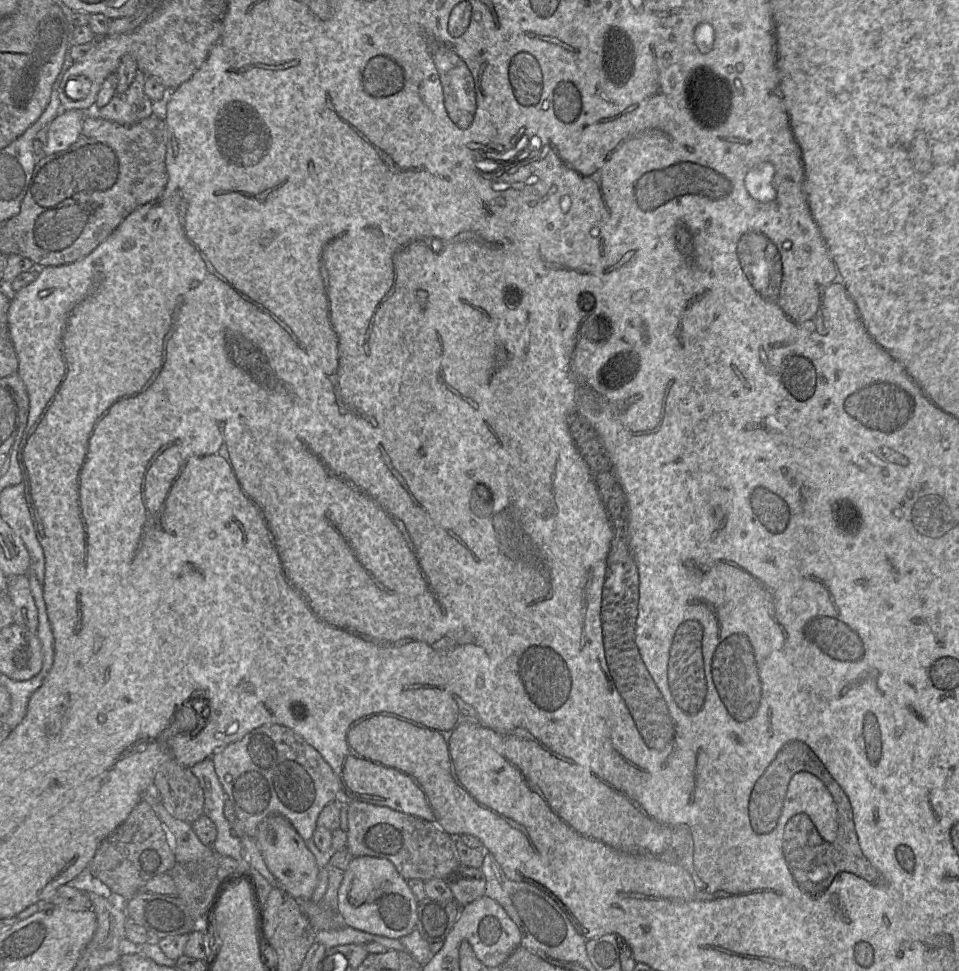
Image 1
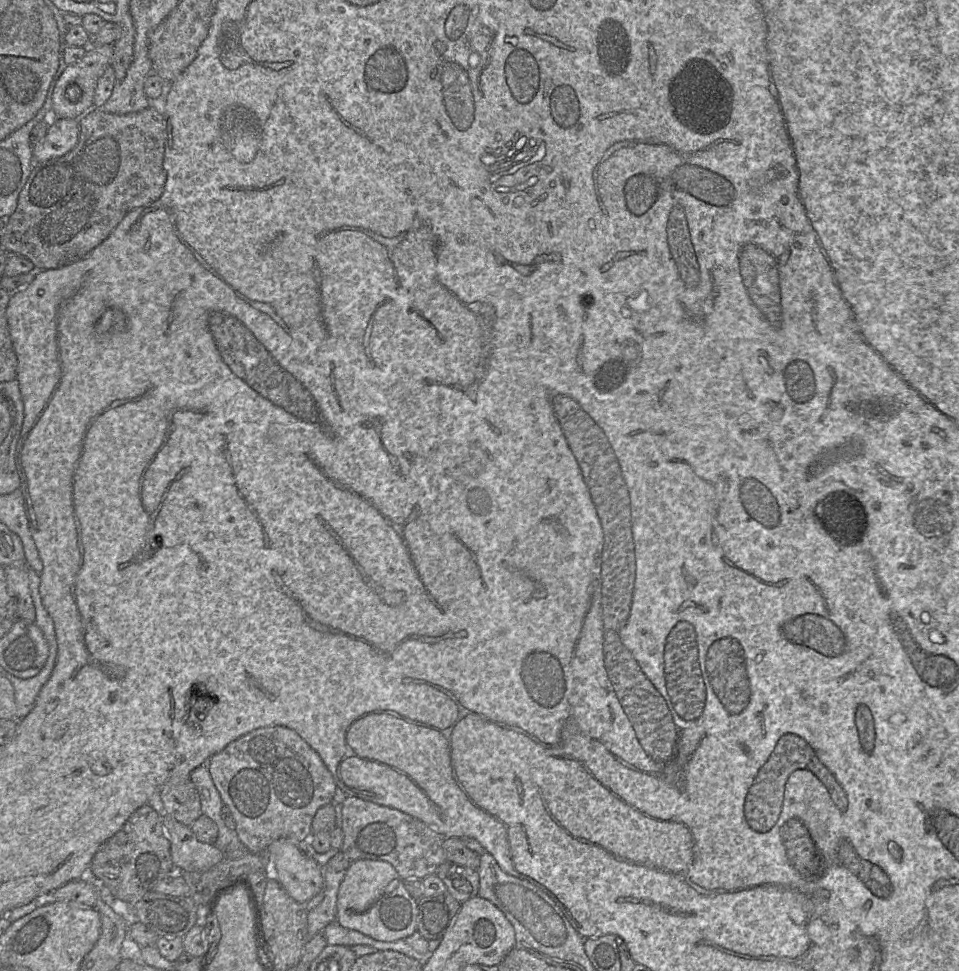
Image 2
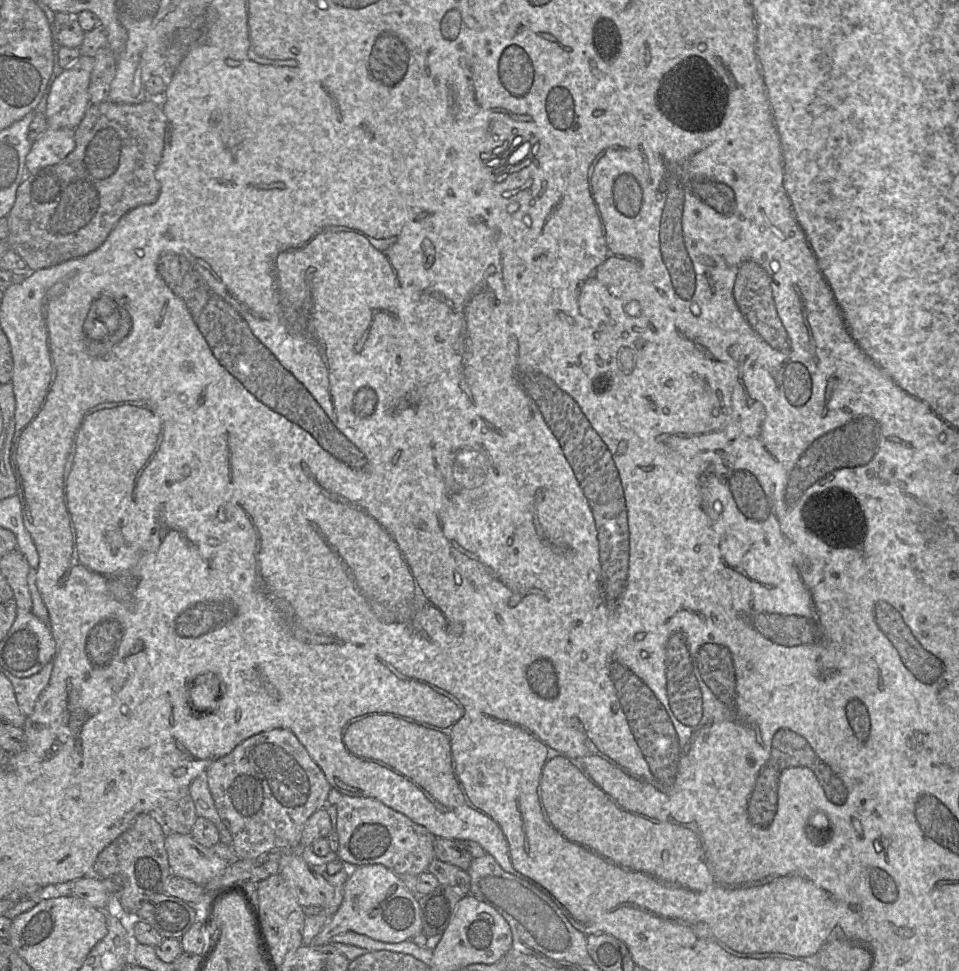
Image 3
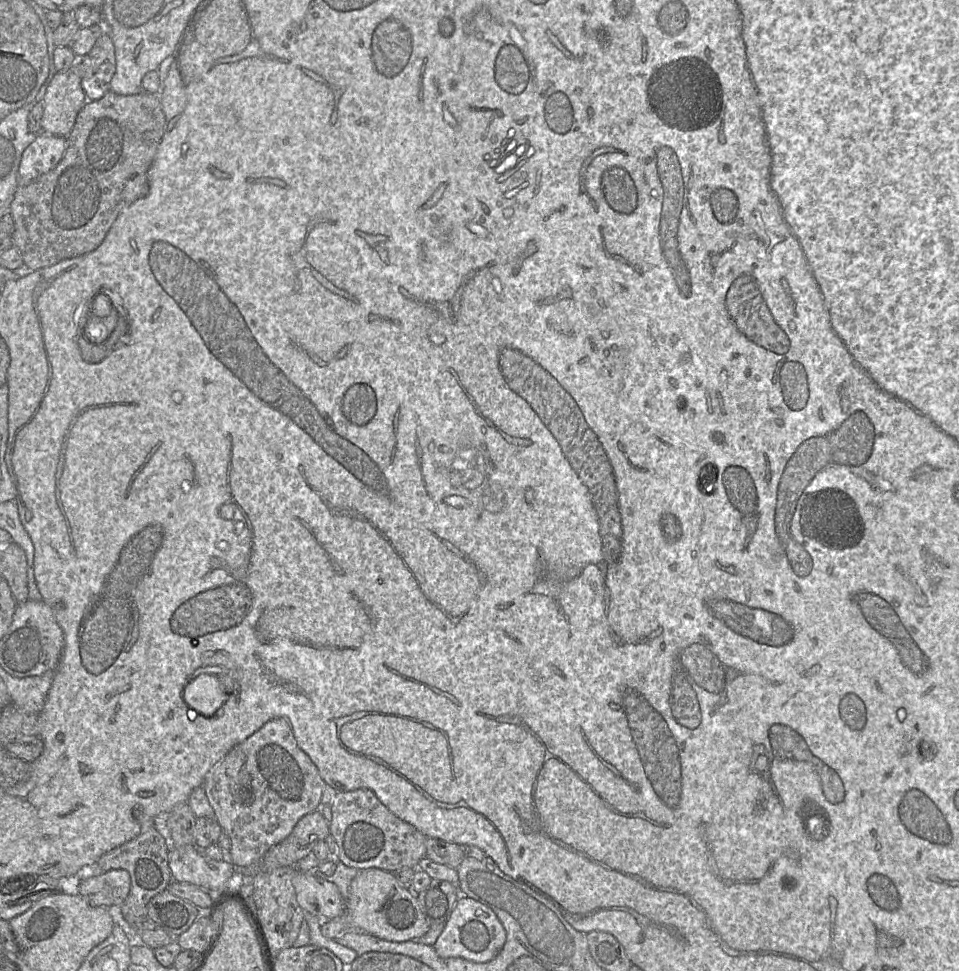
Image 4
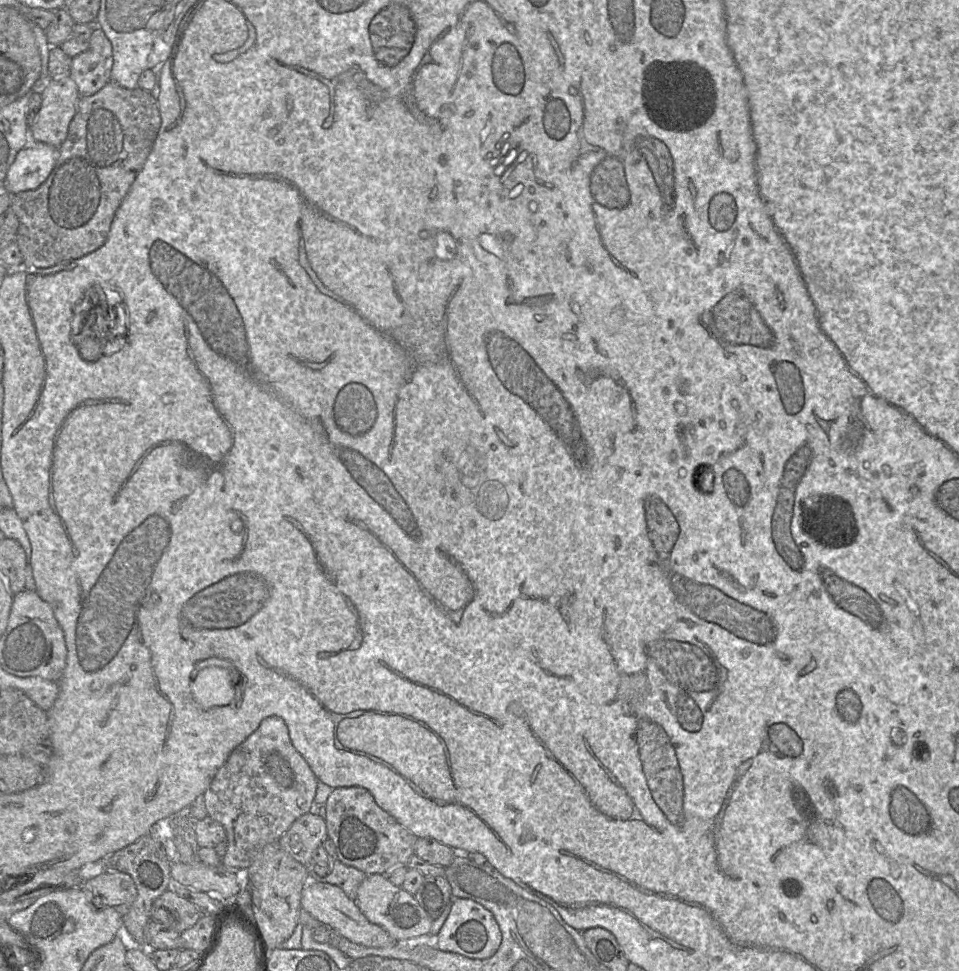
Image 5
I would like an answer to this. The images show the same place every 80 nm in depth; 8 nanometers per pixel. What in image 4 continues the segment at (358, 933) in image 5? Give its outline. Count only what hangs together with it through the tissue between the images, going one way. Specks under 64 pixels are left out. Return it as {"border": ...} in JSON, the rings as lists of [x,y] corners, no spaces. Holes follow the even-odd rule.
{"border":[[[295,868],[293,887],[297,902],[303,911],[322,920],[340,916],[345,910],[346,900],[337,885],[312,872],[303,872]]]}

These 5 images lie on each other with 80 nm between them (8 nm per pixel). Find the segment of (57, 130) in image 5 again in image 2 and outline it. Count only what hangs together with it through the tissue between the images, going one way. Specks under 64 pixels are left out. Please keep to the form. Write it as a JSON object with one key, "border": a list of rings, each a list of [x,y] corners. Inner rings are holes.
{"border":[[[113,44],[89,46],[86,54],[78,62],[68,65],[59,77],[52,93],[52,111],[55,118],[80,119],[94,107],[94,94],[98,79],[111,65]]]}

